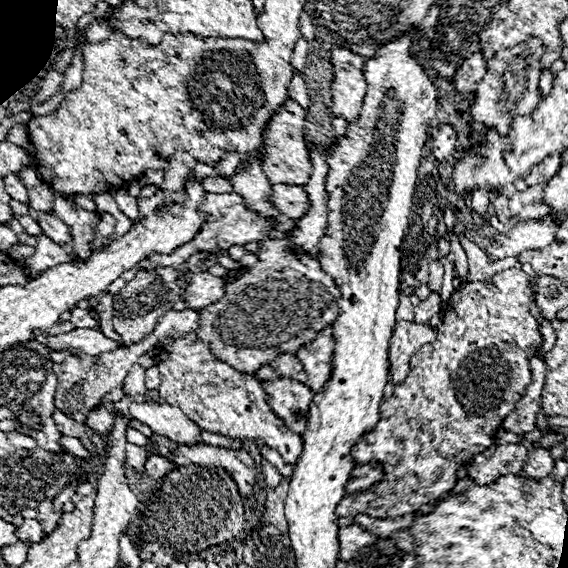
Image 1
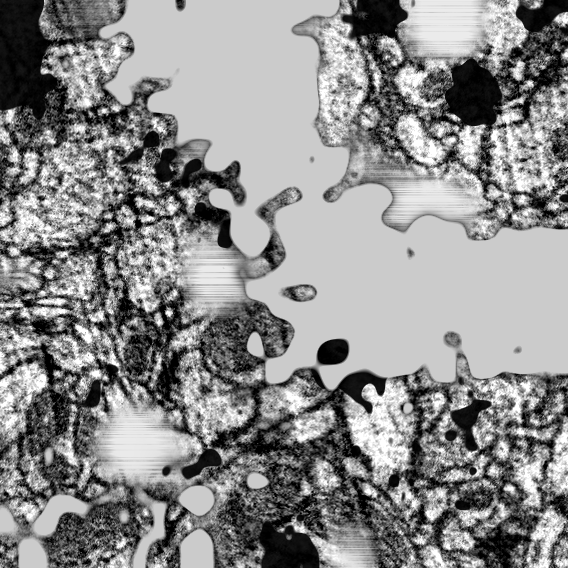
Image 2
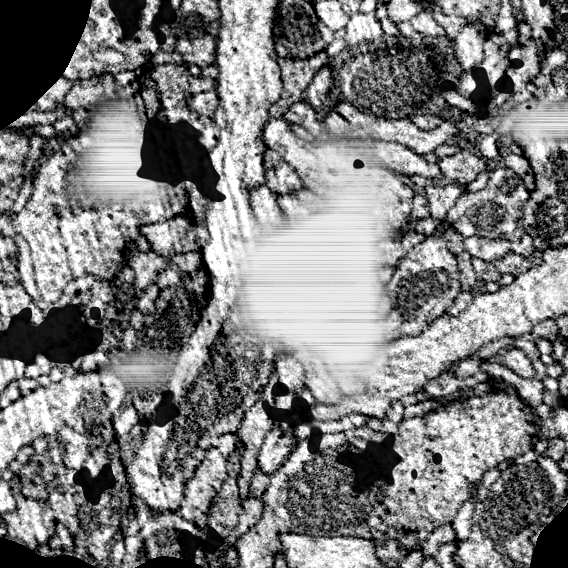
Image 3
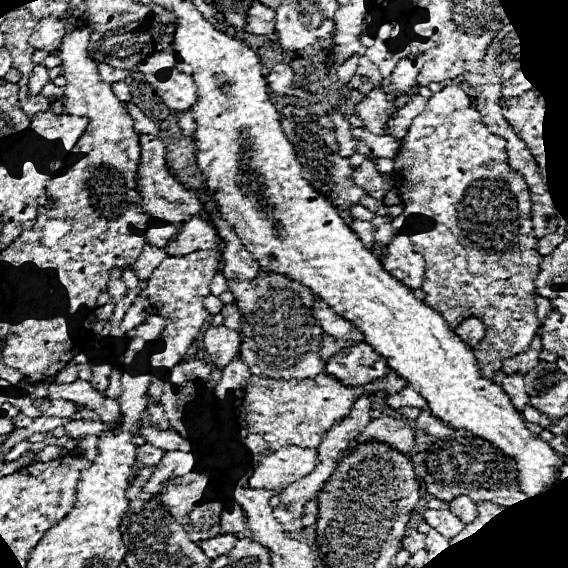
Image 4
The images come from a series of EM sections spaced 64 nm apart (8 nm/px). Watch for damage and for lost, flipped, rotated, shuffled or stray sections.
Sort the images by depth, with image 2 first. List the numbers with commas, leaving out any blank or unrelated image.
2, 4, 1, 3

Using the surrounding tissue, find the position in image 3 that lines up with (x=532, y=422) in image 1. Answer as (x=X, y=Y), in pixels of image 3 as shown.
(x=52, y=128)

